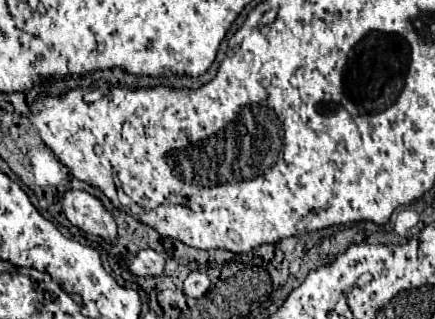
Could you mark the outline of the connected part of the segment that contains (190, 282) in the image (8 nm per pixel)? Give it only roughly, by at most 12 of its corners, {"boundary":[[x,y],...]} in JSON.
{"boundary":[[192,271],[183,283],[189,297],[203,297],[211,281],[204,272]]}

